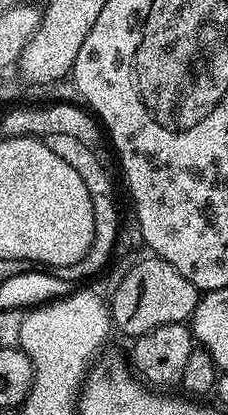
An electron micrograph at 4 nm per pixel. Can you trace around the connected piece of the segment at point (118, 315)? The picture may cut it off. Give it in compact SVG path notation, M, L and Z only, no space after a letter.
M147 257L129 265L122 284L118 284L116 291L110 295L112 325L117 331L121 330L128 340L141 338L154 328L162 328L162 324L187 323L202 297L201 291L190 284L190 280L186 280L178 268L158 257Z

